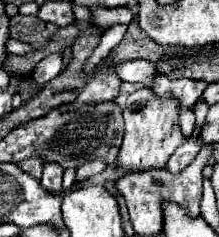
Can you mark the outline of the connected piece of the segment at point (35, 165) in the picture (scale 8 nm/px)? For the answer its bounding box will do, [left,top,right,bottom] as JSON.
[19,157,43,179]

